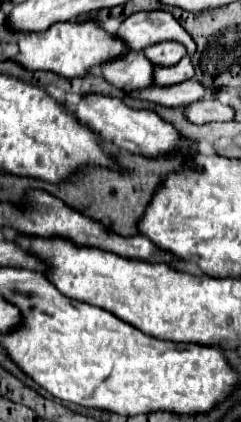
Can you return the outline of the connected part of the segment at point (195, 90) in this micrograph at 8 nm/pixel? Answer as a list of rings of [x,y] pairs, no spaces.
[[[190,79],[178,85],[170,85],[170,87],[156,87],[156,85],[148,85],[148,89],[140,89],[140,93],[128,93],[134,99],[142,99],[142,101],[150,101],[156,105],[164,105],[164,107],[184,107],[192,101],[198,101],[206,95],[216,93],[214,89],[206,89],[204,85],[200,85],[198,81]]]

